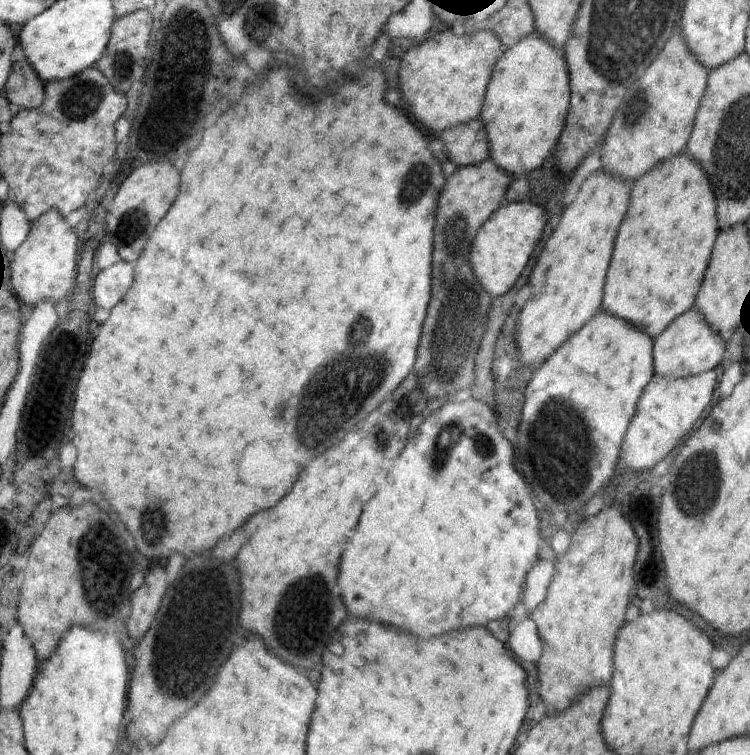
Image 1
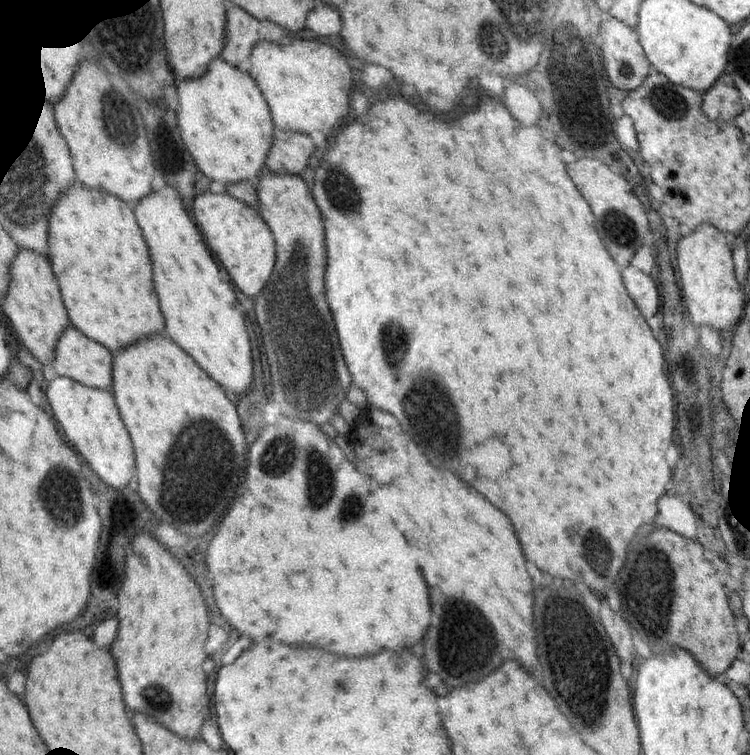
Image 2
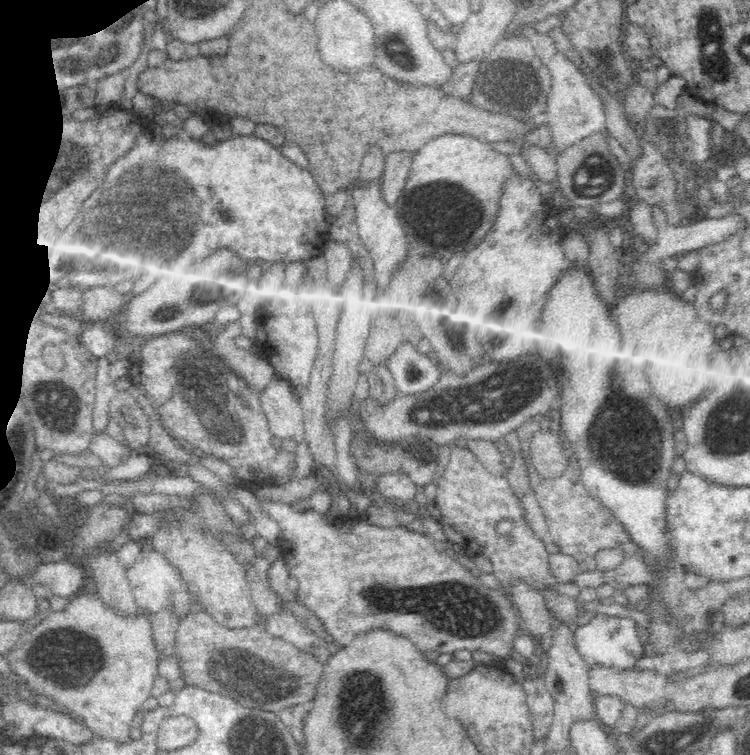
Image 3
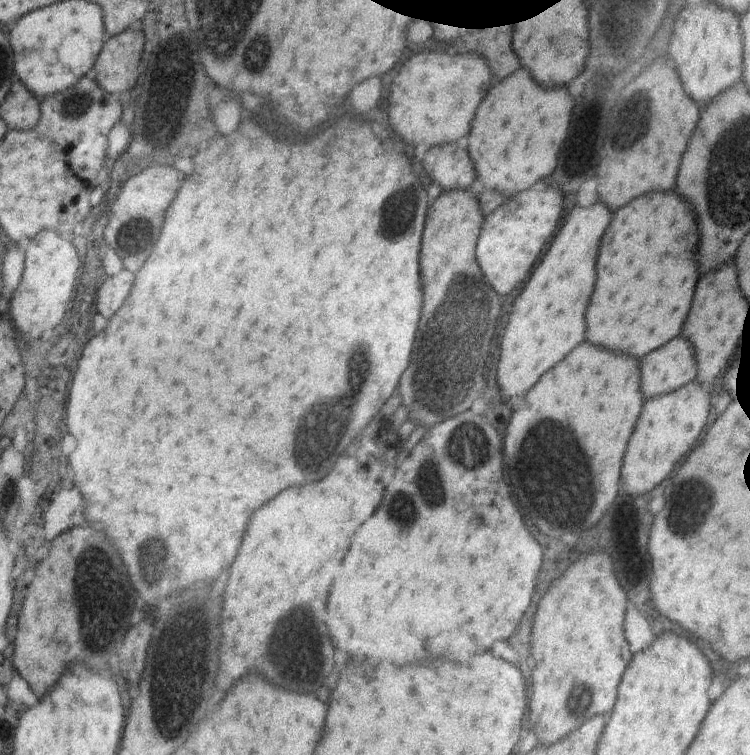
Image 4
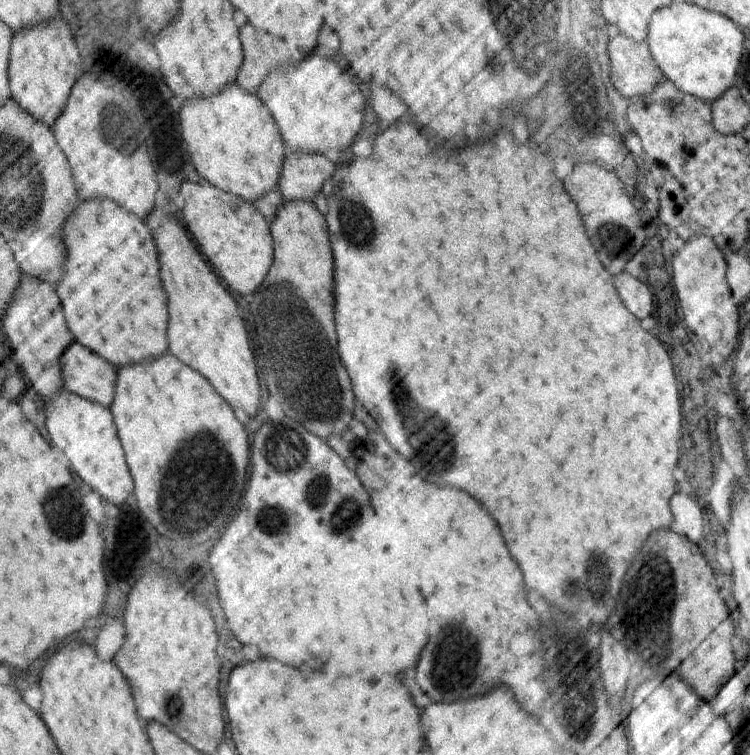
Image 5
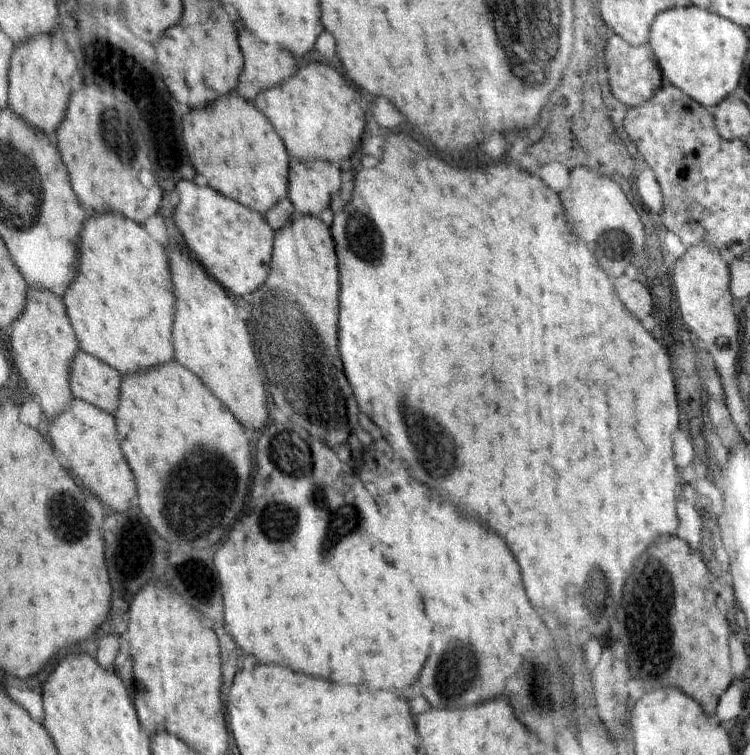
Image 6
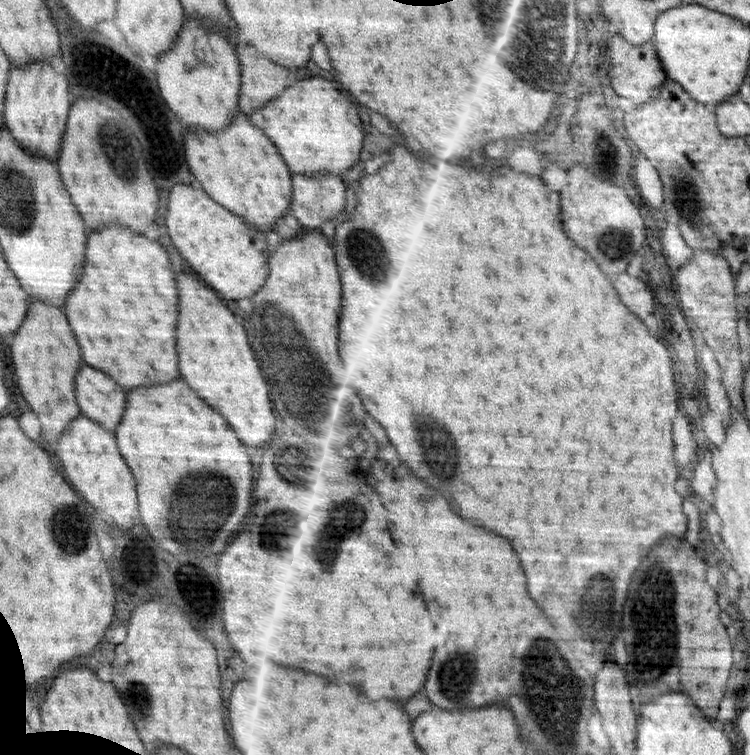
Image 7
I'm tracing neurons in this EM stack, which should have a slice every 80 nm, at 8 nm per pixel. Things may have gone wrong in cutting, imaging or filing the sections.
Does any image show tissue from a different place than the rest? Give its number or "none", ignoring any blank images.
3

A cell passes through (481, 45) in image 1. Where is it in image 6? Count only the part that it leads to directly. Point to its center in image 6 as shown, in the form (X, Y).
(322, 119)

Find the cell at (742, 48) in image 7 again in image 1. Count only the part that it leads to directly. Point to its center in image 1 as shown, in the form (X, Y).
(68, 37)

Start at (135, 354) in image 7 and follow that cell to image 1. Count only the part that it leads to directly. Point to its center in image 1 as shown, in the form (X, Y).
(657, 259)

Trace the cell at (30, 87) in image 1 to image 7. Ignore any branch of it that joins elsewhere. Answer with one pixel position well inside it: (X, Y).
(737, 119)

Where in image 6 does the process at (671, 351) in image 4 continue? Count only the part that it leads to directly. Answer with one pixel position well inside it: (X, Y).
(97, 383)

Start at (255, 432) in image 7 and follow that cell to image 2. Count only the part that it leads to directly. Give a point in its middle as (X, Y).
(202, 314)

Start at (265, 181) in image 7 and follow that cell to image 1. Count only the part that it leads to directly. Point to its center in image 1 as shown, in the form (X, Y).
(522, 113)

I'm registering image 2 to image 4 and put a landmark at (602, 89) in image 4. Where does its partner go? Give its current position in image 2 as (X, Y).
(146, 93)

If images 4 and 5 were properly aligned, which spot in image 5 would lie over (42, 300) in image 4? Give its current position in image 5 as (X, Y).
(707, 300)

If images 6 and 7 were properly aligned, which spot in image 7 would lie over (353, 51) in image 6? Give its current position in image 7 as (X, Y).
(351, 56)

